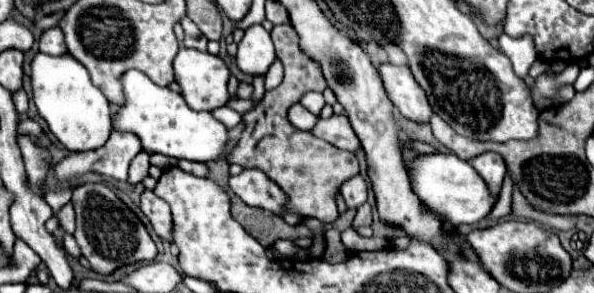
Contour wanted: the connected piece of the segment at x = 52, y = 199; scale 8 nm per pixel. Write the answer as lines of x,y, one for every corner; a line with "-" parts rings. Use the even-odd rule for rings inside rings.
59,189
59,191
47,191
45,201
51,205
51,209
57,213
65,203
71,201
71,189

